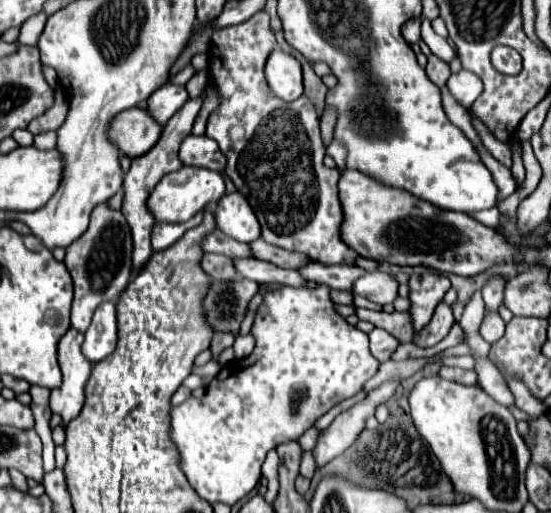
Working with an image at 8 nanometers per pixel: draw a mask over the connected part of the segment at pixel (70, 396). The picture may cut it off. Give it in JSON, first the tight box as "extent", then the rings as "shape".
{"extent":[51,328,93,422],"shape":[[[69,328],[65,338],[59,340],[59,366],[63,384],[51,392],[51,410],[61,414],[65,422],[79,416],[85,402],[85,384],[91,376],[93,364],[81,352],[83,334]]]}

